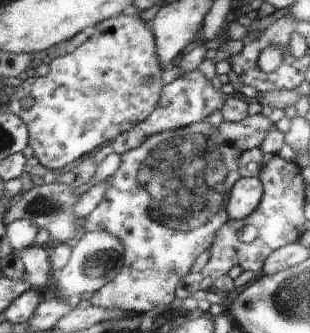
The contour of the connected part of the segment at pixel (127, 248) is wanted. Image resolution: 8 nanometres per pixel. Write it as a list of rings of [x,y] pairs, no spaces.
[[[262,113],[255,114],[255,116],[248,115],[242,122],[227,122],[227,120],[223,120],[219,126],[211,126],[206,119],[203,120],[203,122],[185,126],[185,128],[177,128],[177,130],[153,134],[153,136],[146,138],[138,148],[128,150],[125,154],[121,154],[121,164],[117,172],[108,179],[109,182],[107,182],[105,198],[99,202],[99,205],[91,214],[85,219],[78,221],[79,225],[85,228],[86,233],[95,231],[96,229],[111,232],[113,236],[117,236],[117,238],[121,240],[124,247],[121,271],[118,272],[117,277],[113,278],[111,283],[105,284],[97,293],[94,293],[93,296],[91,296],[89,303],[92,306],[99,306],[99,308],[115,308],[115,310],[125,310],[125,312],[139,316],[153,310],[153,308],[157,308],[157,306],[170,307],[171,301],[176,298],[175,292],[181,280],[191,272],[191,268],[200,254],[203,254],[205,250],[209,250],[212,246],[217,230],[219,230],[227,220],[230,220],[226,210],[226,203],[230,194],[229,187],[240,178],[237,168],[239,167],[238,161],[241,154],[250,149],[260,148],[265,141],[267,134],[269,134],[269,130],[273,127],[273,122]]]

